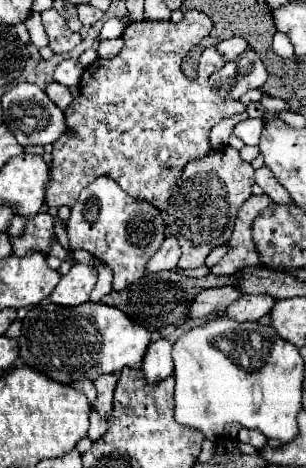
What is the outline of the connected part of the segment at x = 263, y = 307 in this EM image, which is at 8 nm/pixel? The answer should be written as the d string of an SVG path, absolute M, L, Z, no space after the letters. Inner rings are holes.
M244 294L234 304L230 304L230 308L226 310L226 316L230 320L236 320L236 322L254 322L254 320L262 318L264 314L268 314L272 310L274 302L276 300L272 296Z

